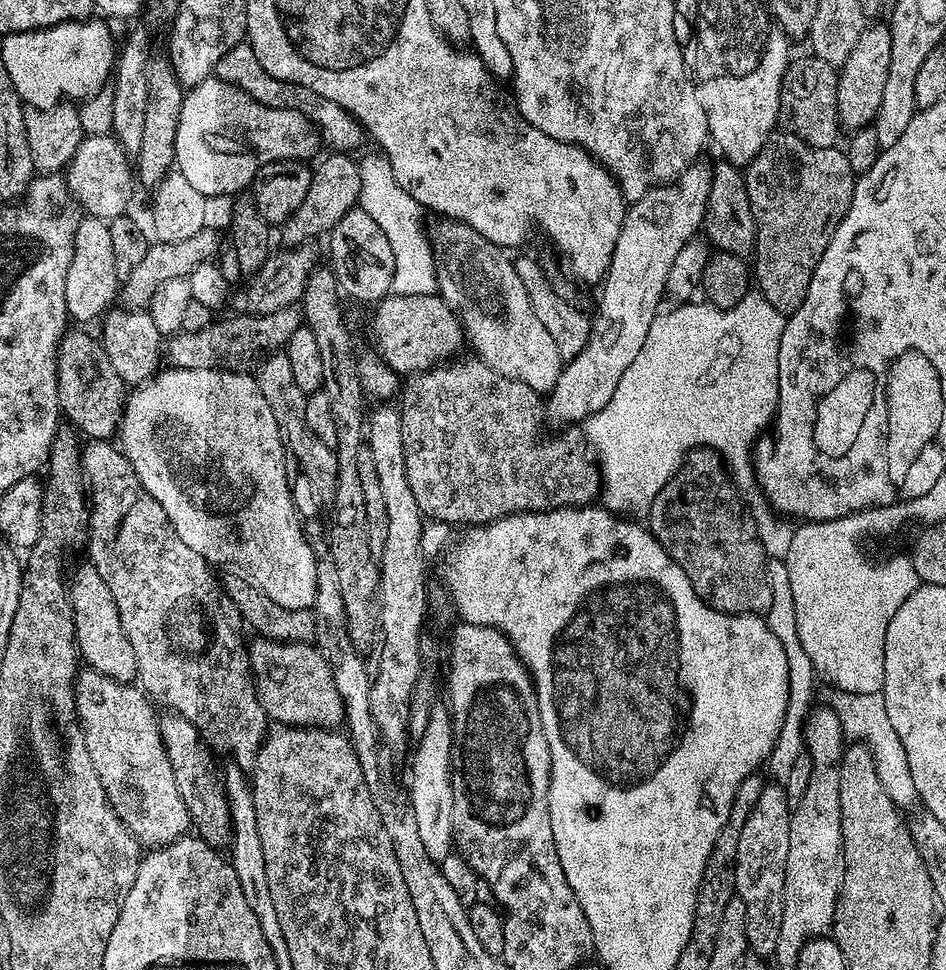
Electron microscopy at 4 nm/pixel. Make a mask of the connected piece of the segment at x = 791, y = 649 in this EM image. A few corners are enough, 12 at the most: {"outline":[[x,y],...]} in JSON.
{"outline":[[767,562],[765,620],[786,651],[786,718],[766,768],[784,784],[805,753],[814,701],[813,662],[797,634],[789,570]]}

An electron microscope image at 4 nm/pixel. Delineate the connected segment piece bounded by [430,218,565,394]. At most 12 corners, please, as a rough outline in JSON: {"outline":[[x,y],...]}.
{"outline":[[430,228],[436,292],[473,353],[551,393],[564,370],[513,257]]}

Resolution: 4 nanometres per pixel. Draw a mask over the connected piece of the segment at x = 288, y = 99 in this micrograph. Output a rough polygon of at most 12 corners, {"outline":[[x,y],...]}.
{"outline":[[246,42],[214,73],[260,104],[313,121],[332,152],[366,140],[356,117],[299,84],[262,70]]}

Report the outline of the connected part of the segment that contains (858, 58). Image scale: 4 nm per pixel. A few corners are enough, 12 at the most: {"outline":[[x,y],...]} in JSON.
{"outline":[[869,23],[838,70],[841,129],[875,121],[890,70],[887,23]]}

